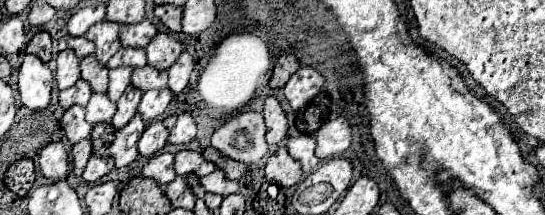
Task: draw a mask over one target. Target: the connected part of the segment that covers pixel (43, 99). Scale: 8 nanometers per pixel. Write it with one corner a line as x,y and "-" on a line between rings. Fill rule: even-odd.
25,54
23,64
19,68
19,96
21,104
31,110
47,108
51,100
53,74
45,62
41,62
33,54

